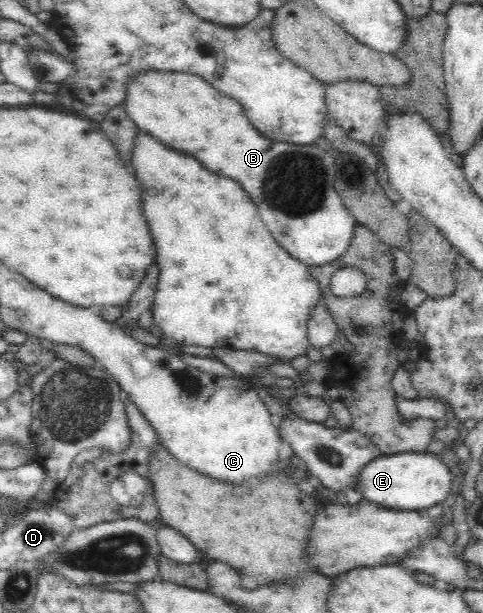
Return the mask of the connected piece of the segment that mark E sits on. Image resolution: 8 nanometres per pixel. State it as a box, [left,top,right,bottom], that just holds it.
[354,451,452,510]

